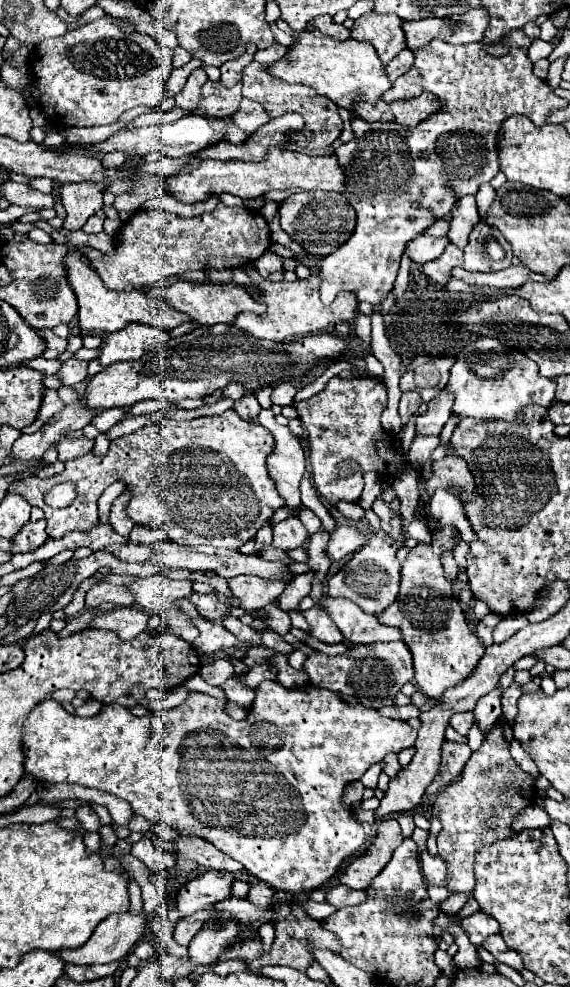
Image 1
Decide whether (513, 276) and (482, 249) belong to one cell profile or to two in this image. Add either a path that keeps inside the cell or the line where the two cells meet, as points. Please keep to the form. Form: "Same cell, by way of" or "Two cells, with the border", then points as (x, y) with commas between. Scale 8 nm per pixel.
Two cells, with the border (462, 266), (464, 269), (466, 269), (466, 271), (482, 273), (501, 271), (502, 269), (507, 269), (511, 266)

